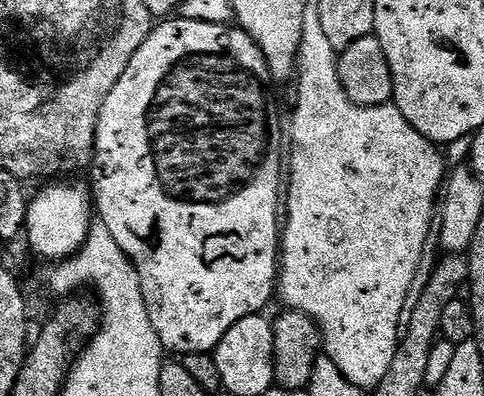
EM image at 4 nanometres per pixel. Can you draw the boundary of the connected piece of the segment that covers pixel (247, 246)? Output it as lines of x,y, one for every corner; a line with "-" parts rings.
179,17
169,18
153,26
152,32
142,41
138,53
124,72
118,77
110,97
100,110
96,126
96,155
92,159
90,194
94,200
94,211
99,222
110,229
114,241
126,253
134,265
142,285
142,297
146,301
146,313
150,313
150,325
158,333
160,344
169,352
178,351
181,356
212,353
222,341
227,331
236,322
251,315
261,314
278,287
278,252
282,234
282,167
276,143
272,140
272,126
276,119
272,116
272,95
268,86
274,80
268,72
264,58
250,36
239,26
226,23
203,23

